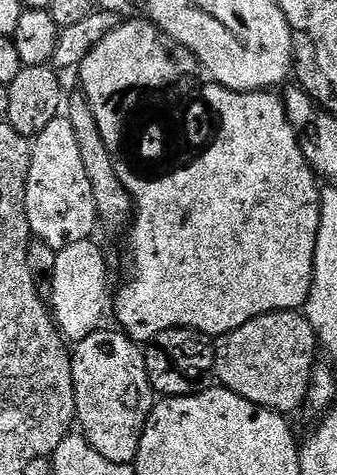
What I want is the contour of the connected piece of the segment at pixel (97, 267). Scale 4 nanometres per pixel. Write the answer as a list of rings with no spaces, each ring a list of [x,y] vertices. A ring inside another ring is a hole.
[[[85,239],[59,251],[56,269],[50,272],[48,286],[48,307],[53,322],[67,340],[77,341],[103,330],[105,323],[102,322],[111,318],[112,287],[110,291],[110,279],[106,276],[106,255],[94,241]]]

